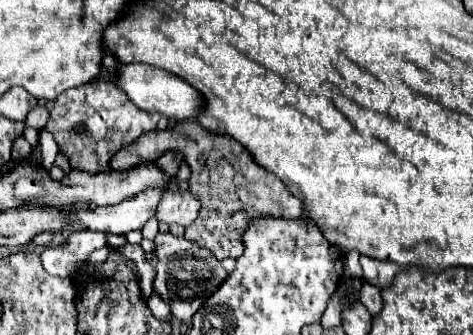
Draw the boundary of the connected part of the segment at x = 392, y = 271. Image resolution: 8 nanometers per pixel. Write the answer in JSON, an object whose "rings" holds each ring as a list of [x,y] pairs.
{"rings":[[[361,256],[361,266],[363,266],[363,278],[377,288],[387,288],[389,284],[393,284],[395,274],[401,270],[401,266],[393,262],[381,262],[369,256]]]}

